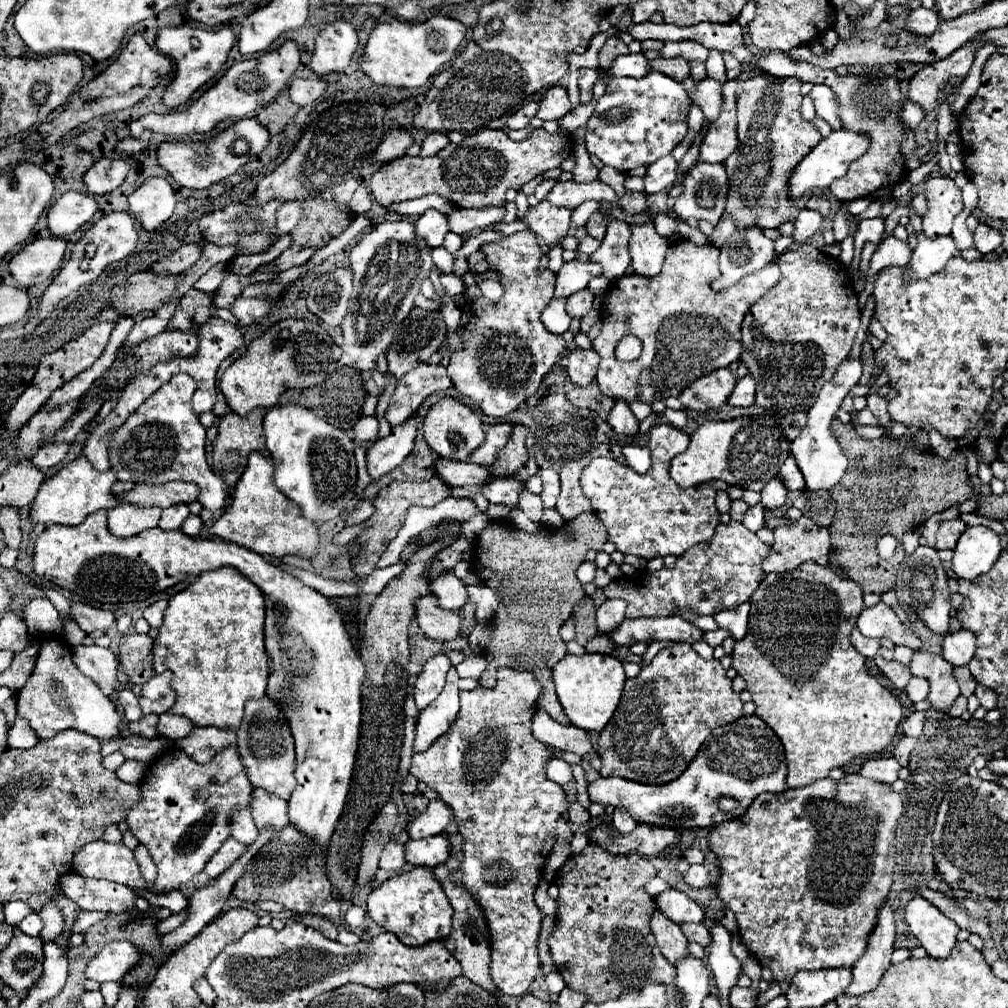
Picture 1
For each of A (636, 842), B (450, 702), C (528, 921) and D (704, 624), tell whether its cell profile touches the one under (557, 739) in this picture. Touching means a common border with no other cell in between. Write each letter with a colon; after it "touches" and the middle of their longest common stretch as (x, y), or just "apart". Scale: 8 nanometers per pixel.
A: apart
B: apart
C: touches (534, 735)
D: apart

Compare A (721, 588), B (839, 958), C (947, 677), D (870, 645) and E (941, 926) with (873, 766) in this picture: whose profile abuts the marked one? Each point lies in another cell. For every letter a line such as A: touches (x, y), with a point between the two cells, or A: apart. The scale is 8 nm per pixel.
A: apart
B: touches (874, 779)
C: apart
D: apart
E: apart

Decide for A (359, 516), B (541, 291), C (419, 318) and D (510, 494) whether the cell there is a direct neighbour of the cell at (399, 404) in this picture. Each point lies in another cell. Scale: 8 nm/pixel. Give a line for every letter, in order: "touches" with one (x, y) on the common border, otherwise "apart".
A: apart
B: touches (448, 375)
C: touches (412, 369)
D: apart

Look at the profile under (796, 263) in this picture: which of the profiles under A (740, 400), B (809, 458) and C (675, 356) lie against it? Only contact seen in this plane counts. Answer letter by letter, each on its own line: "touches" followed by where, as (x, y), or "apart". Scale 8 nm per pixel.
A: touches (755, 386)
B: touches (824, 384)
C: touches (753, 304)

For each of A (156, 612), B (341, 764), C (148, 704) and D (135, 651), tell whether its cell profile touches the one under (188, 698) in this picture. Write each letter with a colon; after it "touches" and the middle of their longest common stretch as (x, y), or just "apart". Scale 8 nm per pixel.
A: touches (163, 614)
B: touches (264, 608)
C: touches (170, 686)
D: touches (152, 657)

